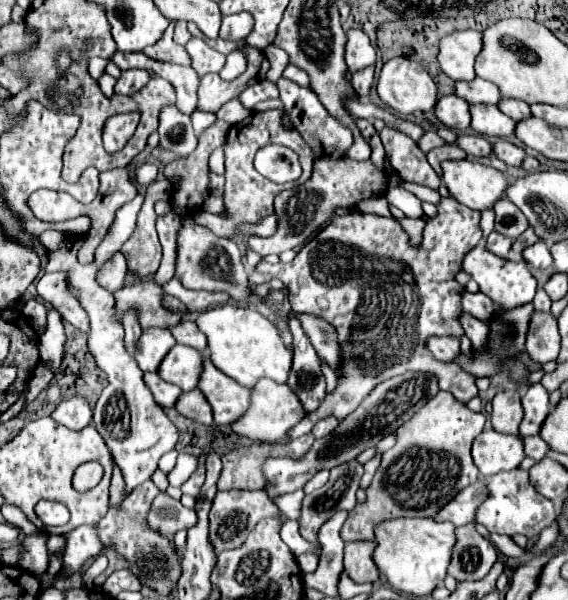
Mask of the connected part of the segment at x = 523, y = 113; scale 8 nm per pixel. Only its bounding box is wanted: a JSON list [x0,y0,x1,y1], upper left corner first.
[499,98,531,122]

